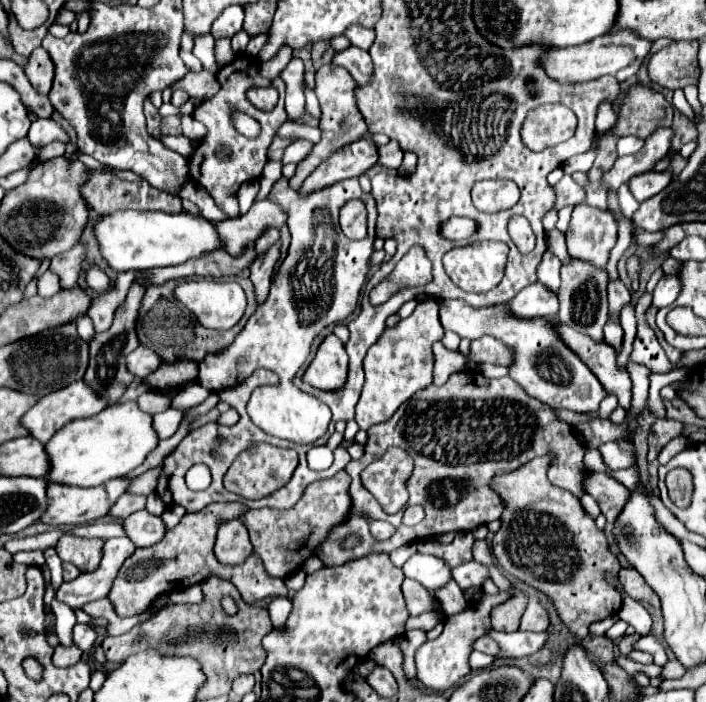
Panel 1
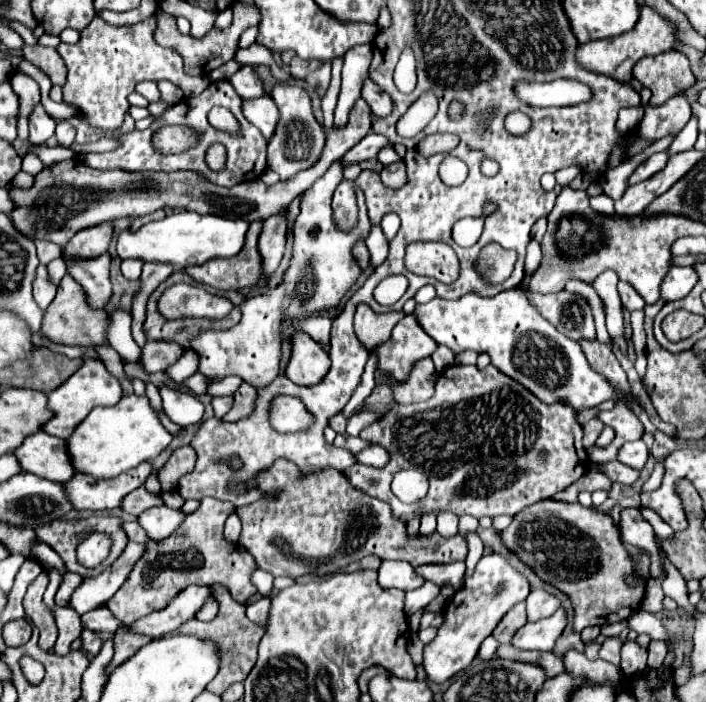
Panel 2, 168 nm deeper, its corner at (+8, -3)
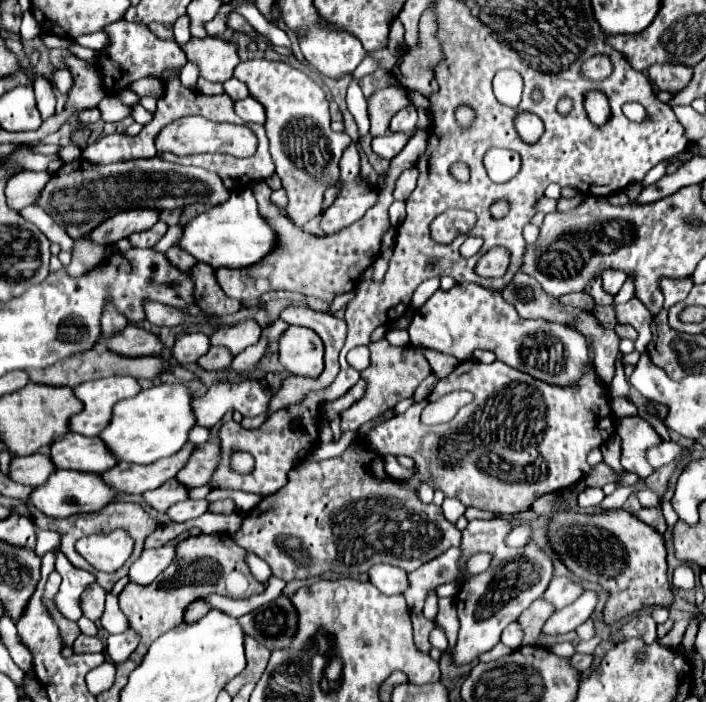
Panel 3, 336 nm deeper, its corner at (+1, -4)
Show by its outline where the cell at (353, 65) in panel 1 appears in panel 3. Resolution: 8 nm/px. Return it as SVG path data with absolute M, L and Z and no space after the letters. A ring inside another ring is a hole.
M410 106L410 108L402 108L398 114L392 116L392 122L390 122L390 130L394 132L410 132L414 126L416 126L416 108Z

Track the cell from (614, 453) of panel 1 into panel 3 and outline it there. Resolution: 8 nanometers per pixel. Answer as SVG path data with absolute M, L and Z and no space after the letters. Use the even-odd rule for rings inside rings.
M662 442L662 444L656 444L654 448L650 448L650 452L646 452L646 460L652 468L660 468L676 458L682 456L682 450L676 442Z

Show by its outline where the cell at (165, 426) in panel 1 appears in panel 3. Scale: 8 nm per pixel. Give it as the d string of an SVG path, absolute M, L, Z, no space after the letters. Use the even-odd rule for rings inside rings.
M244 380L240 384L216 384L204 396L192 396L192 412L198 426L212 428L228 410L238 410L242 416L258 416L268 402L270 394L256 380Z

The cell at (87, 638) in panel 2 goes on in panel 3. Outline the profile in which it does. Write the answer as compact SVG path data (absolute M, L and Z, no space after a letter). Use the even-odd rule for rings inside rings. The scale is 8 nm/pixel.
M128 630L124 634L116 634L116 636L108 636L106 640L106 654L108 658L118 664L118 662L124 662L138 646L138 634Z

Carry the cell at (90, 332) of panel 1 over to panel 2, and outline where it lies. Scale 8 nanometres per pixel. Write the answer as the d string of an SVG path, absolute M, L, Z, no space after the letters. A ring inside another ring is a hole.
M85 357L83 367L75 375L71 375L61 387L57 387L53 393L49 393L49 405L51 405L51 411L55 413L55 417L51 421L47 421L43 425L43 429L49 435L65 439L91 413L93 407L97 407L97 405L115 405L121 397L123 397L123 393L121 393L121 385L119 385L117 377L113 377L101 361Z

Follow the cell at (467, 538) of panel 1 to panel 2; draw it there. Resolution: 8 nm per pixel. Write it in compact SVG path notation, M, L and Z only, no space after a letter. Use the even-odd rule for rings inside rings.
M281 459L279 463L275 463L275 467L259 473L255 485L263 493L275 495L275 499L259 499L251 505L237 509L237 515L243 525L237 543L253 555L259 569L269 571L273 577L281 577L281 575L293 579L301 575L323 577L329 573L337 573L337 569L343 569L367 555L375 555L379 559L405 559L413 567L425 563L451 563L451 561L465 559L467 555L467 543L461 535L453 535L447 539L441 537L437 531L433 531L431 535L409 537L407 525L399 517L393 517L391 507L385 501L379 501L355 489L341 471L335 471L331 467L319 469L309 475L301 475L295 463Z

